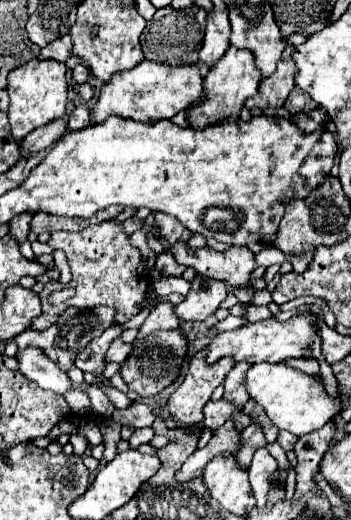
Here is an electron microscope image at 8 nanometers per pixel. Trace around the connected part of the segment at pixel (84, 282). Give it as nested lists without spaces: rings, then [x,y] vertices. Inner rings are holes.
[[[107,220],[97,226],[89,226],[81,232],[53,232],[47,244],[55,250],[65,252],[73,278],[69,284],[49,282],[43,286],[43,290],[39,292],[43,312],[33,320],[31,324],[33,330],[49,328],[71,306],[81,310],[95,306],[111,306],[115,308],[115,320],[119,318],[121,324],[131,320],[135,314],[139,314],[141,302],[147,298],[147,290],[149,290],[149,270],[145,268],[139,250],[129,244],[129,236],[123,232],[121,226],[117,226],[113,220]],[[63,288],[75,288],[77,294],[59,306],[51,306],[47,302],[49,294],[53,290],[63,290]]]

